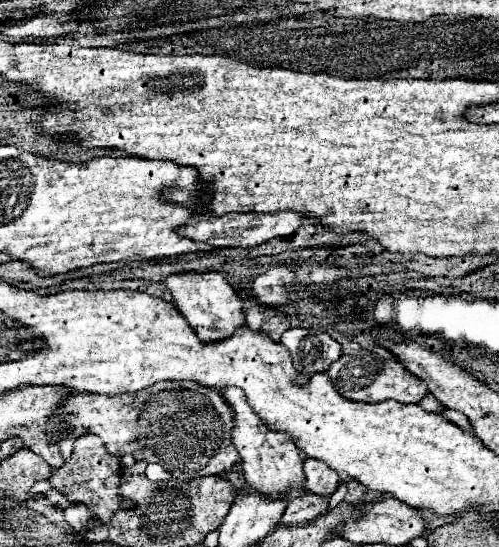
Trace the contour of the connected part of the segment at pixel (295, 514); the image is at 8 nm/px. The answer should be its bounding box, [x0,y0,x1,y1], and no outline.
[280,493,328,525]

